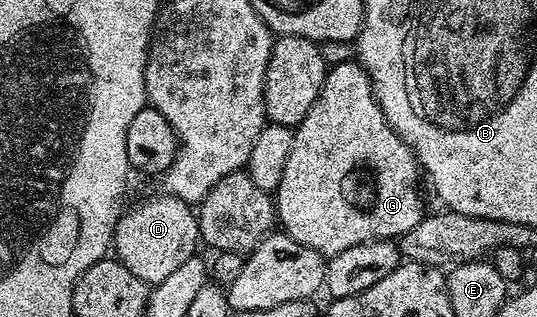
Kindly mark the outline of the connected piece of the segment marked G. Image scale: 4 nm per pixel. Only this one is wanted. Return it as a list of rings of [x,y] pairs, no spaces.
[[[356,60],[338,63],[329,69],[328,74],[324,77],[322,92],[318,92],[318,100],[314,100],[310,112],[306,112],[300,125],[295,127],[294,148],[290,148],[290,156],[286,156],[286,168],[282,172],[282,184],[278,184],[278,188],[274,192],[276,217],[283,233],[289,234],[298,244],[302,244],[306,248],[314,248],[314,252],[325,256],[346,252],[346,248],[354,248],[358,244],[396,240],[400,235],[410,232],[425,218],[426,209],[424,209],[423,200],[420,199],[420,178],[422,182],[420,164],[412,154],[412,150],[390,128],[390,124],[378,104],[376,94],[372,91],[372,82],[369,80],[367,72],[361,68],[359,61]]]

